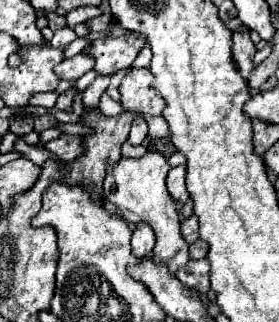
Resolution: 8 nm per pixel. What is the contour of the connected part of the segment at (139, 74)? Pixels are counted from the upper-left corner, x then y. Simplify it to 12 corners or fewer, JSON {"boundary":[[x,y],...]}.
{"boundary":[[132,69],[120,83],[120,103],[140,115],[162,115],[148,69]]}

